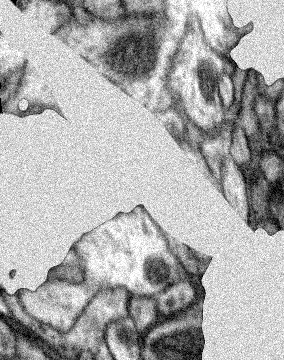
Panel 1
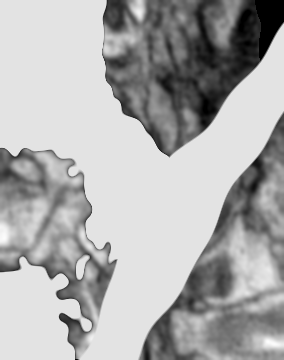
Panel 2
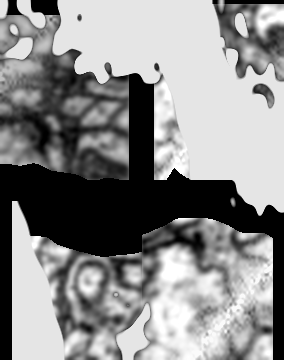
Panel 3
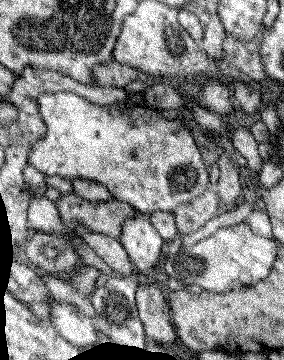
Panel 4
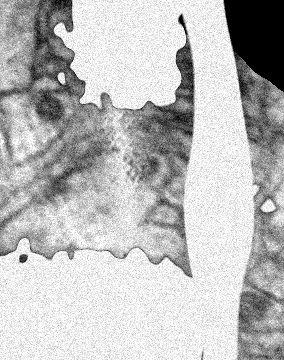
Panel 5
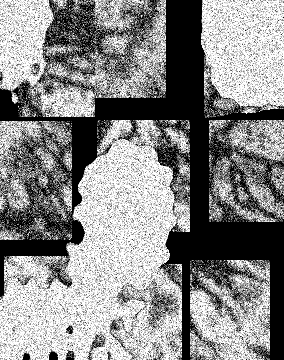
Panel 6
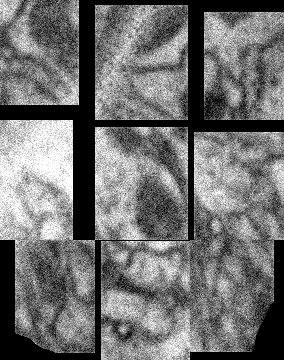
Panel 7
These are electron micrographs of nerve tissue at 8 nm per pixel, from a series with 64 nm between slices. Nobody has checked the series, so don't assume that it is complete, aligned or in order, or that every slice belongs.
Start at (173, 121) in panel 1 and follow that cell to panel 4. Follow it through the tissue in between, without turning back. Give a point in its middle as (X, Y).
(112, 75)

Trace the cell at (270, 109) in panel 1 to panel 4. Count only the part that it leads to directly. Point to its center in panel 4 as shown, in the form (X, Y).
(245, 55)

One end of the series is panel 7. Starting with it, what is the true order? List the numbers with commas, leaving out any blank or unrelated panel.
7, 6, 5, 4, 3, 2, 1

